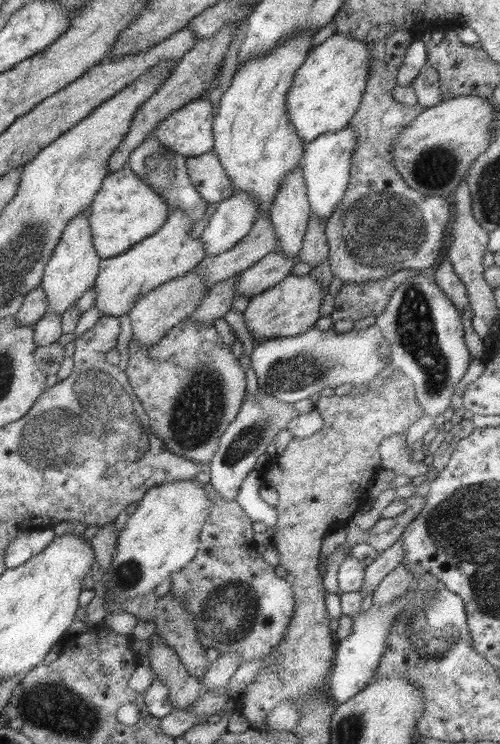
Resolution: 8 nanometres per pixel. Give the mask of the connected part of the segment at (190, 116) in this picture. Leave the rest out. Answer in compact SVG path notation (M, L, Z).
M205 97L190 100L159 121L152 130L159 144L184 157L199 156L213 148L213 110Z

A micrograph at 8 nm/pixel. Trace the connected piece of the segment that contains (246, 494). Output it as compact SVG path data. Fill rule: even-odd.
M252 469L249 474L246 474L243 482L241 482L239 490L237 491L237 496L235 500L237 504L243 509L243 512L250 518L252 522L263 522L266 527L275 526L275 521L277 521L277 513L274 506L267 504L259 496L259 487L263 484L261 471Z

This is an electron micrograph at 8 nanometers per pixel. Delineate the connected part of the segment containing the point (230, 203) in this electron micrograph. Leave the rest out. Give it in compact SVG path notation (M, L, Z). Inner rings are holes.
M242 191L233 192L227 199L217 203L215 212L211 214L209 222L201 232L203 255L213 257L230 250L236 242L245 237L253 227L253 222L258 218L258 205Z

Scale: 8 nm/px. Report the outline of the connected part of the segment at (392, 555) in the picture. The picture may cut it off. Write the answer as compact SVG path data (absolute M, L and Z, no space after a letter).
M401 535L395 542L391 543L389 548L381 550L376 558L365 567L365 577L363 577L363 583L358 590L362 598L369 596L377 588L379 581L389 574L397 564L403 560L403 542L401 542Z

